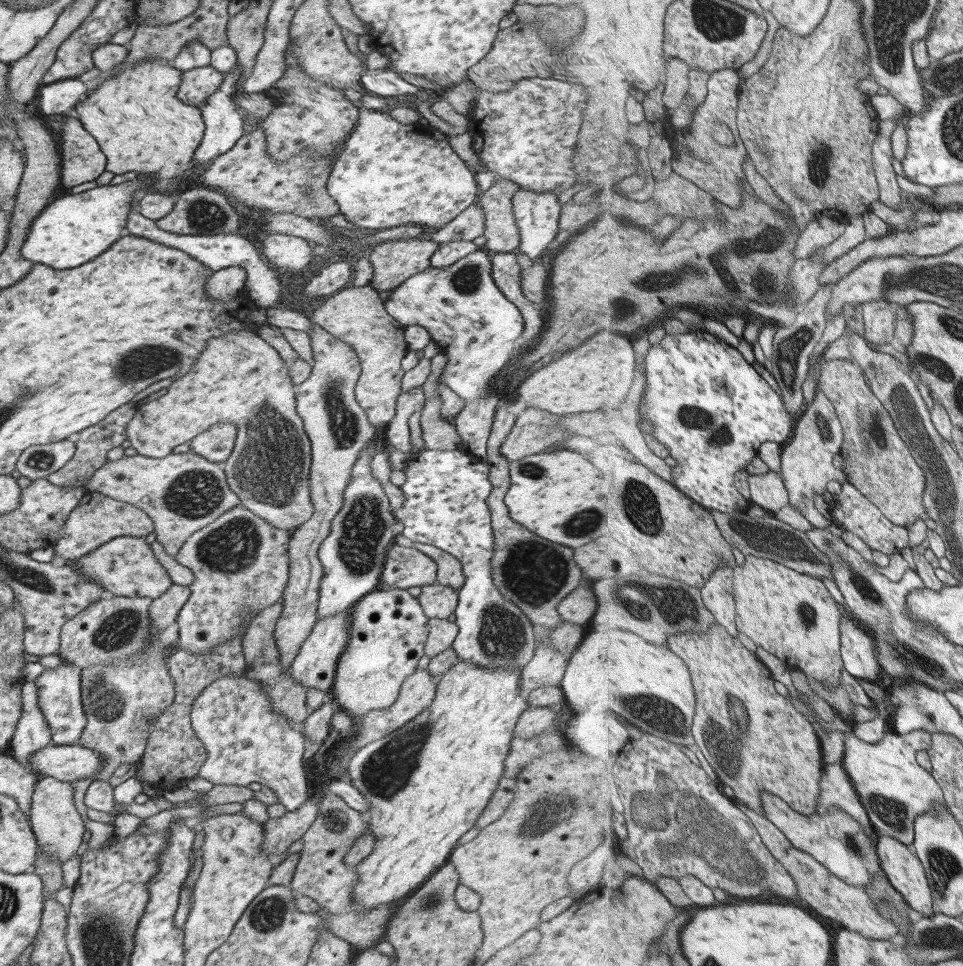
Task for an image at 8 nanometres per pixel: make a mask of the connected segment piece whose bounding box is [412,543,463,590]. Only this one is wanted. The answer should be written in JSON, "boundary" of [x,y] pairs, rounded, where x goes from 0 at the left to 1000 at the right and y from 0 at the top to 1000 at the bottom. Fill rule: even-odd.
{"boundary":[[[429,562],[429,567],[442,573],[453,584],[452,604],[476,611],[481,606],[478,582],[461,569],[441,562]]]}

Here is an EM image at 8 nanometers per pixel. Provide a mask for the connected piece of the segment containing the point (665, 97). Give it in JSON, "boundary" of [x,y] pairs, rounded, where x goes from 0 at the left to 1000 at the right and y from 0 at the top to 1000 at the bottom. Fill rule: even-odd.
{"boundary":[[[697,60],[697,64],[691,67],[693,77],[691,77],[691,88],[687,98],[688,109],[695,112],[702,112],[705,110],[710,98],[713,97],[715,91],[715,66],[707,60]],[[695,70],[695,72],[693,72]],[[707,96],[707,97],[706,97]]]}

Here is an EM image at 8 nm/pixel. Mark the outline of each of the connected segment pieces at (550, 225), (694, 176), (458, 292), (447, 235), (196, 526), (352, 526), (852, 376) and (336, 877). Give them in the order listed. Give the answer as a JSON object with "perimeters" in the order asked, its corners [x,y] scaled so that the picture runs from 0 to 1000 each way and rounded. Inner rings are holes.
{"perimeters":[[[[537,193],[532,201],[531,213],[534,229],[540,244],[538,258],[546,263],[550,269],[560,270],[563,264],[568,263],[568,253],[576,246],[579,237],[582,212],[574,198],[556,199]]],[[[747,72],[739,76],[734,83],[734,99],[723,111],[720,127],[713,130],[713,140],[718,140],[718,151],[702,158],[703,168],[697,172],[698,178],[714,184],[728,197],[736,199],[745,209],[758,214],[769,213],[773,206],[769,185],[775,184],[774,170],[777,165],[774,149],[765,133],[765,112],[769,111],[769,89],[772,82],[764,72]],[[754,128],[762,141],[760,151],[753,151],[742,146],[738,140],[742,130]]],[[[495,257],[468,275],[445,275],[439,282],[427,285],[406,301],[405,308],[399,312],[399,319],[402,326],[418,339],[439,339],[448,347],[447,352],[459,363],[464,375],[455,390],[456,394],[482,414],[481,422],[472,430],[470,437],[475,450],[479,452],[480,465],[492,474],[504,476],[506,453],[518,413],[517,405],[512,405],[512,395],[526,379],[526,374],[543,345],[543,331],[537,319],[522,307],[510,290],[508,262]]],[[[493,209],[469,226],[462,234],[448,240],[444,245],[453,252],[489,249],[503,239],[503,222]]],[[[198,466],[175,469],[169,474],[153,474],[141,470],[111,476],[86,504],[146,527],[157,537],[161,560],[178,576],[184,573],[197,553],[214,546],[228,532],[248,522],[244,508],[235,500],[232,481],[217,478]]],[[[383,457],[369,475],[363,498],[356,508],[354,526],[345,536],[341,555],[333,560],[330,567],[334,598],[330,607],[329,641],[352,636],[378,615],[384,614],[395,600],[401,569],[408,562],[406,545],[411,537],[404,529],[402,514],[396,502],[383,487],[385,473],[395,465],[389,458]]],[[[881,371],[860,373],[853,382],[849,400],[862,411],[876,441],[873,470],[879,477],[875,486],[881,499],[900,512],[930,543],[942,546],[954,536],[963,538],[965,532],[958,522],[961,489],[931,449],[931,443],[915,414],[904,406],[894,379]]],[[[341,820],[332,821],[329,837],[331,845],[312,865],[315,876],[300,919],[308,927],[323,930],[345,947],[369,943],[373,938],[366,936],[364,924],[370,914],[370,902],[367,898],[356,895],[356,886],[371,866],[380,863],[379,845],[360,835],[354,826]]]]}

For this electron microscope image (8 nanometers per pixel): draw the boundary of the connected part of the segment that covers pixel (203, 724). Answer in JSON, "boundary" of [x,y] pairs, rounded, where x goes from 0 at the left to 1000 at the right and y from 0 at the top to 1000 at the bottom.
{"boundary":[[[231,700],[216,708],[199,727],[197,751],[204,764],[211,769],[214,784],[207,794],[205,804],[219,812],[240,812],[256,814],[267,811],[281,817],[288,829],[297,841],[307,839],[319,828],[322,820],[317,806],[315,782],[318,781],[318,768],[310,753],[299,748],[293,739],[280,734],[277,719],[270,714],[268,704],[255,700]]]}

